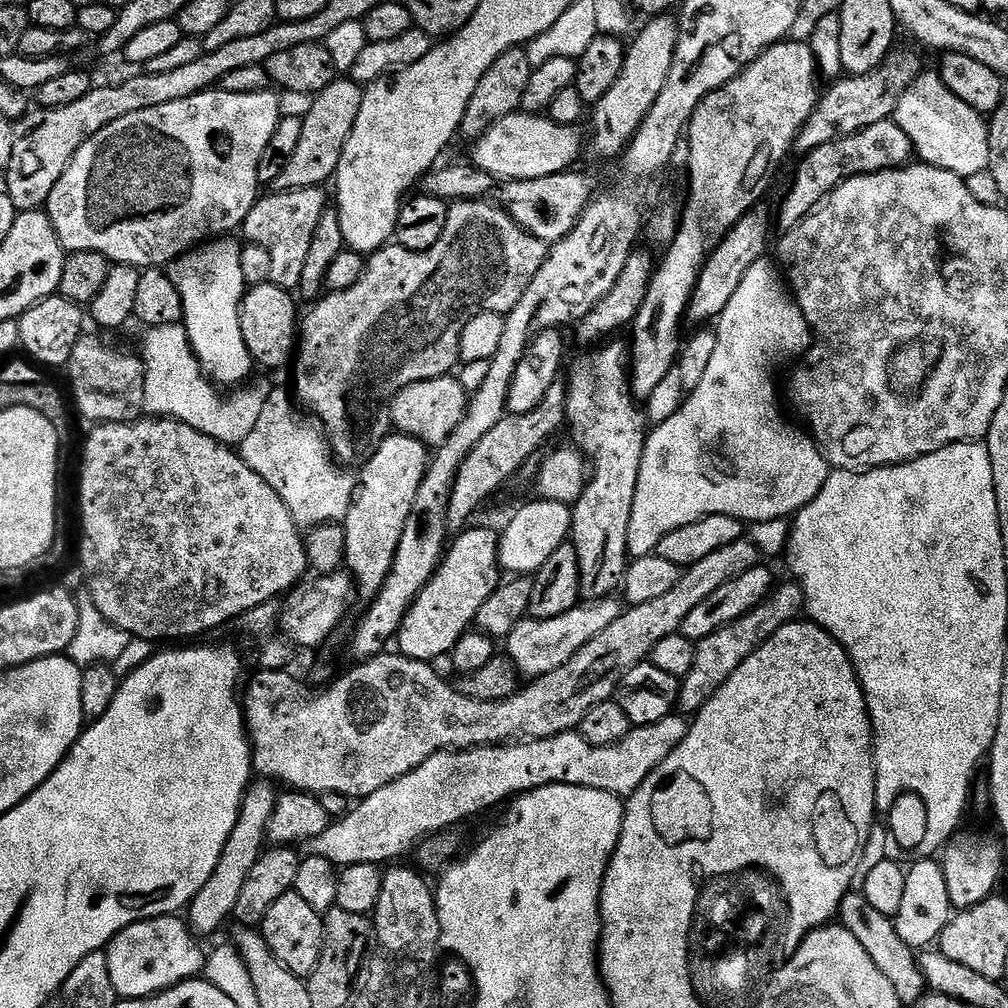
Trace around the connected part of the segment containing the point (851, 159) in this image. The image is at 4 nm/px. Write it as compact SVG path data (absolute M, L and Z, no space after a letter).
M895 119L874 122L874 126L866 126L866 130L850 134L850 138L838 138L834 142L826 142L826 146L818 146L818 150L803 157L804 162L784 196L784 205L781 206L780 212L778 208L779 227L781 224L781 229L787 230L798 226L798 222L802 222L816 211L843 180L891 168L903 168L913 156L910 138L906 138L902 126L898 126Z

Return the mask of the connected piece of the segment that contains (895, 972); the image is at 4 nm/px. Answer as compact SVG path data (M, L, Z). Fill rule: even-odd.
M853 890L842 898L838 913L839 927L850 930L870 958L874 958L874 966L882 970L882 975L894 986L894 994L898 994L901 1005L914 1006L923 1000L926 995L924 975L920 969L920 961L917 953L906 942L902 942L902 934L898 934L893 917L886 914L878 914L870 902L866 902L863 891Z

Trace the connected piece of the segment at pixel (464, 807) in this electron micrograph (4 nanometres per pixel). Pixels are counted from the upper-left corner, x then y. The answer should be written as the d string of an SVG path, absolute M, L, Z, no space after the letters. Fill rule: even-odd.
M673 714L662 718L662 722L634 726L622 738L613 744L598 746L586 742L586 738L579 731L563 732L550 738L529 740L527 742L509 742L506 744L484 744L481 748L462 748L459 750L445 750L436 752L422 766L410 770L402 778L382 786L382 790L374 790L374 794L363 797L340 819L333 819L328 828L318 838L307 841L309 853L318 858L328 859L335 866L349 864L375 864L377 866L396 862L403 852L411 853L420 841L436 835L437 832L455 829L456 824L492 808L495 804L503 805L526 792L533 792L536 788L551 784L573 784L583 788L593 788L609 792L621 798L633 796L646 782L646 778L680 745L682 738L686 738L689 721L683 715Z

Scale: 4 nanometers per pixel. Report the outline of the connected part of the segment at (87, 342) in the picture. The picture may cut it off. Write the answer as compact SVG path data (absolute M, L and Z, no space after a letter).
M85 334L74 346L74 354L70 354L67 372L72 383L71 403L74 408L76 403L77 410L93 425L131 424L145 415L144 361L137 353L135 356L124 348L111 348L102 337Z

